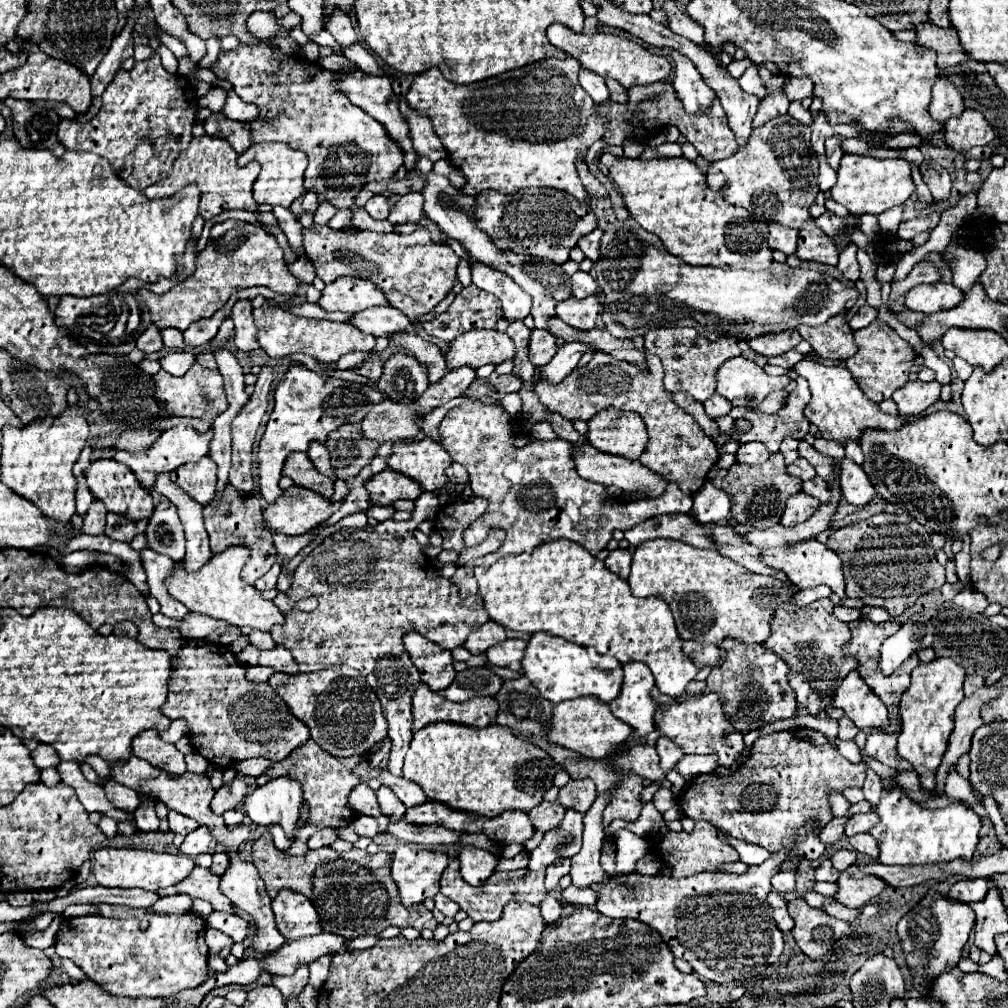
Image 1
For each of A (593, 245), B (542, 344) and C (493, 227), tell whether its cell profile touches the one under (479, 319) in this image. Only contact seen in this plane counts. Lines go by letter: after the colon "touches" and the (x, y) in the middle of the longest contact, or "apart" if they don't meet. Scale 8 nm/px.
A: apart
B: apart
C: apart

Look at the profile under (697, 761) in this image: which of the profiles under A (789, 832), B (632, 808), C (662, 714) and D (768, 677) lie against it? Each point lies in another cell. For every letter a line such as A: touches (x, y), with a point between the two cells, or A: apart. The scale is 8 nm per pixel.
A: touches (699, 775)
B: apart
C: touches (706, 753)
D: apart

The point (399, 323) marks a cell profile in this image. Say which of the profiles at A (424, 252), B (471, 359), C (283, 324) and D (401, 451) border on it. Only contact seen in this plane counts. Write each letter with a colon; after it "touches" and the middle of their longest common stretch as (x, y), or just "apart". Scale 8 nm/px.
A: touches (401, 311)
B: apart
C: touches (361, 331)
D: apart

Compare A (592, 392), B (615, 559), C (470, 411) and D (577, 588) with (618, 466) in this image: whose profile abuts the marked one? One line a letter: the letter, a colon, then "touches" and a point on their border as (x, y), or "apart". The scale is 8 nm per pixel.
A: touches (653, 470)
B: apart
C: touches (579, 474)
D: apart

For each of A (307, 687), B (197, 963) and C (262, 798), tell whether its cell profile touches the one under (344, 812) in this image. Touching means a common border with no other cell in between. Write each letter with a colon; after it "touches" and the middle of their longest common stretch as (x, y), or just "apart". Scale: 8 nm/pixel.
A: touches (331, 753)
B: apart
C: touches (300, 786)

